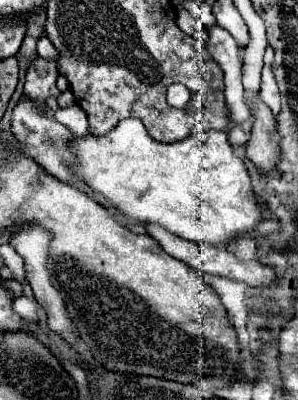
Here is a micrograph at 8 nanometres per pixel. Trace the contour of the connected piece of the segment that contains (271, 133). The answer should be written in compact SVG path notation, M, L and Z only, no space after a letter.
M254 97L250 107L252 117L252 139L246 145L246 157L264 173L274 169L278 165L278 133L276 133L276 119L270 111L270 107L260 99Z

